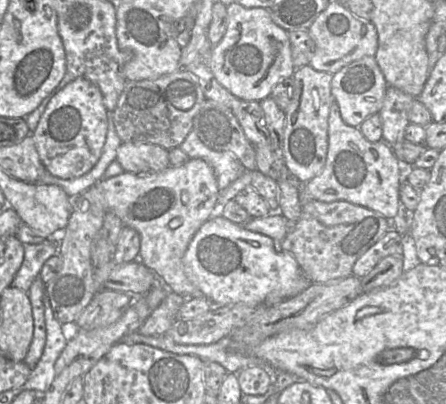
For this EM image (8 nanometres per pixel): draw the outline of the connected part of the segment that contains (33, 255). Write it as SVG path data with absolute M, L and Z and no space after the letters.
M57 234L55 237L47 237L38 244L24 244L24 259L11 286L27 293L33 281L39 276L45 261L59 253L61 240L62 234Z

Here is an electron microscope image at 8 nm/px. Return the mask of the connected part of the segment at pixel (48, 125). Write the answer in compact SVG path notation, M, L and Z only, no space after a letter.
M75 78L58 91L42 113L36 129L30 133L45 169L53 176L73 179L89 172L100 159L108 131L107 108L102 93L84 78Z

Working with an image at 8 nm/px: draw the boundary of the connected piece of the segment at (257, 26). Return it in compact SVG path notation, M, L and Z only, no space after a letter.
M234 1L227 6L228 24L224 36L212 48L210 68L216 80L240 100L261 101L271 95L274 86L293 76L296 68L292 62L288 32L274 23L269 9L246 8Z

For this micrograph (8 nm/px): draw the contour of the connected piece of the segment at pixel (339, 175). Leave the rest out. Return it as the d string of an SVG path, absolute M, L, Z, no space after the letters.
M334 101L328 118L328 151L323 171L303 184L302 198L321 202L348 201L371 209L388 221L396 217L400 206L400 187L407 180L404 166L385 141L368 141L359 127L344 123L338 104Z

